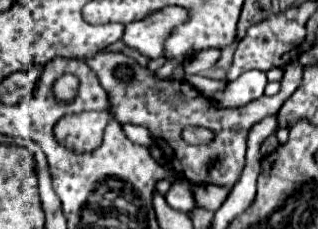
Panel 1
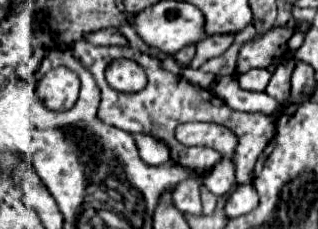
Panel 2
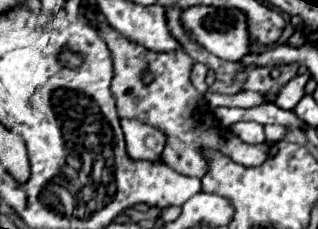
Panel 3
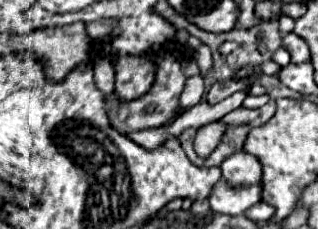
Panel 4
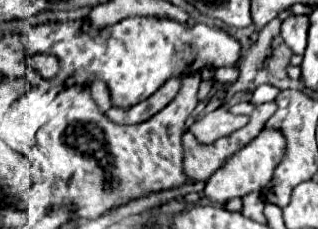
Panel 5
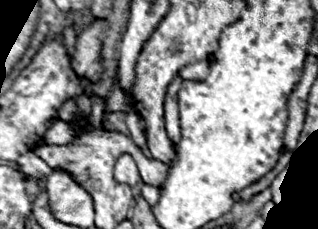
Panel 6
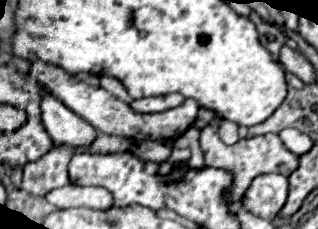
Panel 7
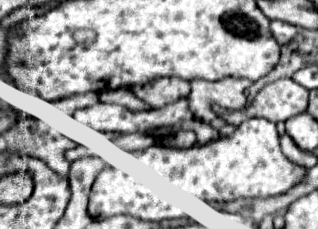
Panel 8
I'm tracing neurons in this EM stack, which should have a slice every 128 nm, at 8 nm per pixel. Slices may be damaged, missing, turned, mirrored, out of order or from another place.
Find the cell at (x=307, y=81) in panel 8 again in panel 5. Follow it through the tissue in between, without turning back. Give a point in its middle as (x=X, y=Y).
(x=266, y=93)

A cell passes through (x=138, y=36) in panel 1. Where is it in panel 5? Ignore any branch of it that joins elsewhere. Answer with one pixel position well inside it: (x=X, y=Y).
(x=231, y=5)

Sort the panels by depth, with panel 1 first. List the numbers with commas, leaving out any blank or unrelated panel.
1, 2, 3, 4, 5, 6, 7, 8

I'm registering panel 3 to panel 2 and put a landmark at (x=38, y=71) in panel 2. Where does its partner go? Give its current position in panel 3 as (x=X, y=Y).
(x=59, y=33)

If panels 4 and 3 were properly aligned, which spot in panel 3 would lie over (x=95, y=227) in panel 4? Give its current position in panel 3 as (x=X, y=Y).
(x=61, y=199)

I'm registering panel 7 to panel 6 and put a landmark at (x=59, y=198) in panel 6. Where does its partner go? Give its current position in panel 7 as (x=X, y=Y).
(x=252, y=205)

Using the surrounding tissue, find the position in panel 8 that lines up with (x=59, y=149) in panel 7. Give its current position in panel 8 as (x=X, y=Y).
(x=75, y=194)

